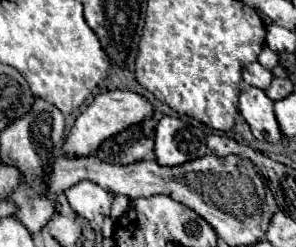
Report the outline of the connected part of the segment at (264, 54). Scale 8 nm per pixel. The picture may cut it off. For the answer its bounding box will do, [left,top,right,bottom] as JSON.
[258,46,278,70]

